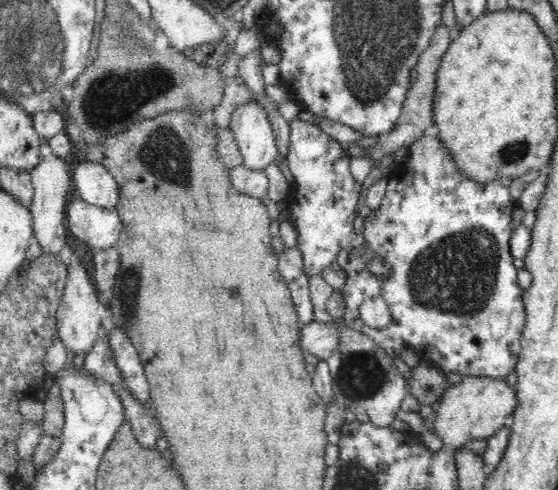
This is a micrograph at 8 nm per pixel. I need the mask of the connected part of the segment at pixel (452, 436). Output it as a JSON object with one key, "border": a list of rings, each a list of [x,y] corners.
{"border":[[[465,377],[460,383],[453,384],[444,391],[436,403],[432,430],[442,440],[442,447],[456,451],[464,447],[467,441],[494,435],[504,425],[508,415],[512,415],[516,403],[516,390],[506,383],[505,378]]]}

